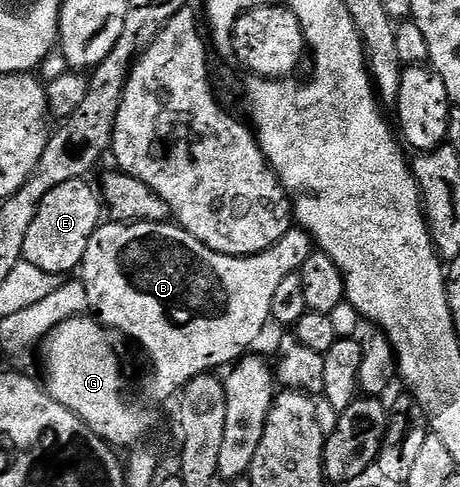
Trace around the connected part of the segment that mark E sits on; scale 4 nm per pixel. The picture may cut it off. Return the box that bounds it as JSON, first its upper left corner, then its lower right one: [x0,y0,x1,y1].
[22,178,103,276]

